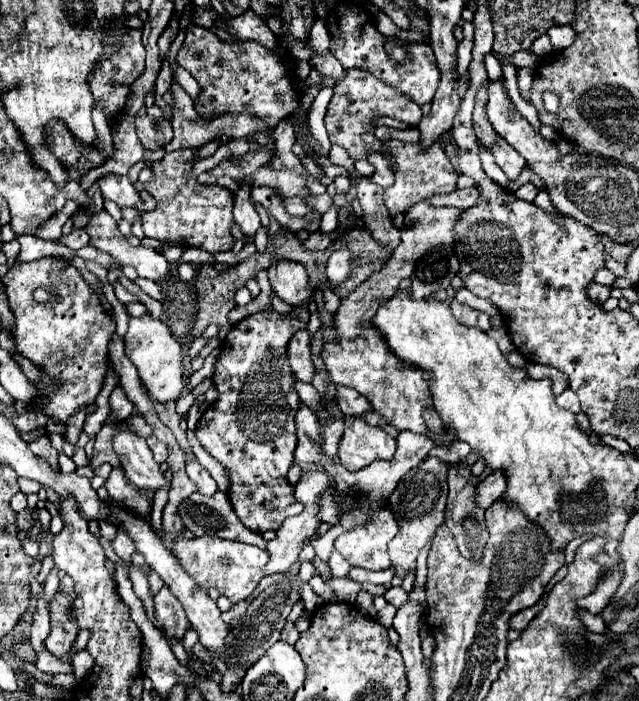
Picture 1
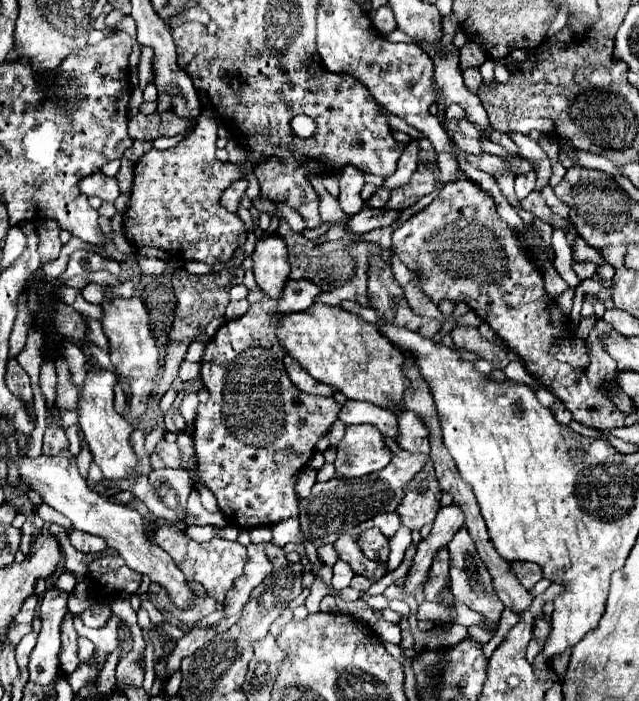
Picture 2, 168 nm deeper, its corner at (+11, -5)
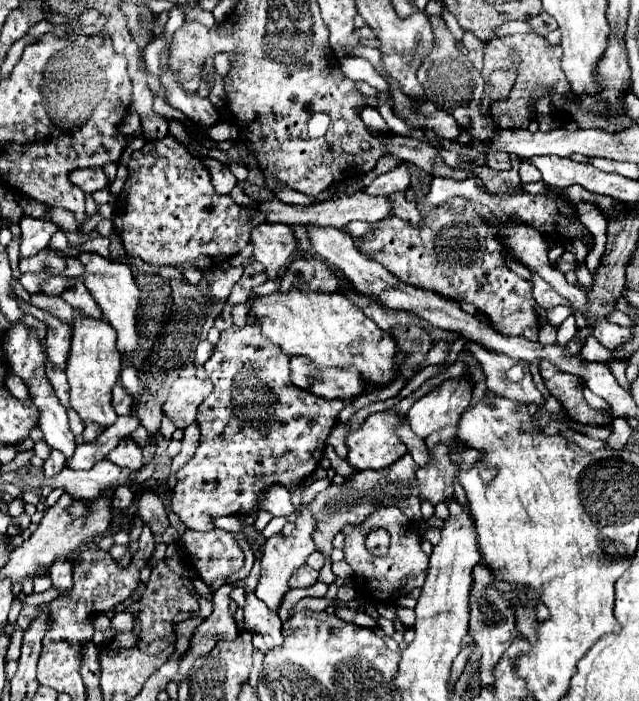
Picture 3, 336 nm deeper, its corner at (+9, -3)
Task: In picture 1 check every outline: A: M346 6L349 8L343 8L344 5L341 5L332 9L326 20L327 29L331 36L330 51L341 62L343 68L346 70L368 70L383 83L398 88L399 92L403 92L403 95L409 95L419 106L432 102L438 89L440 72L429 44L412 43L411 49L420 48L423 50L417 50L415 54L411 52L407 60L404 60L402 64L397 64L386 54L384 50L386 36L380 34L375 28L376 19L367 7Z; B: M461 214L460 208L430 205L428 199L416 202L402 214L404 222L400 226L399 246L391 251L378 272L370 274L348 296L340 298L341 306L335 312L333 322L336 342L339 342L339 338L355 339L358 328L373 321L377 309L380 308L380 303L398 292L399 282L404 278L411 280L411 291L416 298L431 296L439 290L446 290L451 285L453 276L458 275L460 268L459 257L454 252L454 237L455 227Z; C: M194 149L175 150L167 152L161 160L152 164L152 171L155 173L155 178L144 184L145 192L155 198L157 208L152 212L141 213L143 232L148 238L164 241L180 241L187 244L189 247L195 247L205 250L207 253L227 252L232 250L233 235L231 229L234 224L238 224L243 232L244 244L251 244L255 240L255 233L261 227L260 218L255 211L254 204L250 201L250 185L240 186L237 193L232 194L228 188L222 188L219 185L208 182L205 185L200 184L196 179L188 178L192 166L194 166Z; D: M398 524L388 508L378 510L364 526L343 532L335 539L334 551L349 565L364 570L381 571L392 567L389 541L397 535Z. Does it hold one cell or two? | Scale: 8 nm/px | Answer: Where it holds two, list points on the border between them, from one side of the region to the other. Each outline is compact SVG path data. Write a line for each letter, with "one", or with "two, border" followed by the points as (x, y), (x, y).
A: one
B: one
C: two, border (234, 194), (231, 212), (236, 222)
D: one

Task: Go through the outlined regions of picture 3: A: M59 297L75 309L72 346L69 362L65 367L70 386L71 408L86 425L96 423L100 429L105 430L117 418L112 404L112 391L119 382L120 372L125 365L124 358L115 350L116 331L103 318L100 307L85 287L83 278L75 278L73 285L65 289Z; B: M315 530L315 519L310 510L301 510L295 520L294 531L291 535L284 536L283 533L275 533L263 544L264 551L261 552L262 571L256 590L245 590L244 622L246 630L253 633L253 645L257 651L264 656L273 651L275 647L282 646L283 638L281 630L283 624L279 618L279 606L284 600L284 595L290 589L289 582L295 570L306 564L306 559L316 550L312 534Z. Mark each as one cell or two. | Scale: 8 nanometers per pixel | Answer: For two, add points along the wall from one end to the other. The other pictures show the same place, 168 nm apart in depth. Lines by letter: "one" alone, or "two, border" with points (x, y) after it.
A: two, border (75, 310), (77, 309), (94, 319), (103, 318)
B: two, border (255, 591), (254, 594), (271, 610), (278, 610)

